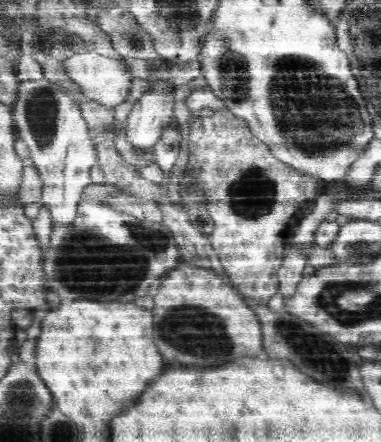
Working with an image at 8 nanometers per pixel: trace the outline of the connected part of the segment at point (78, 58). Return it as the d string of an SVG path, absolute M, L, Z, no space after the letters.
M88 50L80 53L69 51L69 54L60 62L64 67L66 76L69 76L80 86L84 95L100 105L113 108L126 100L132 78L123 71L121 62Z

